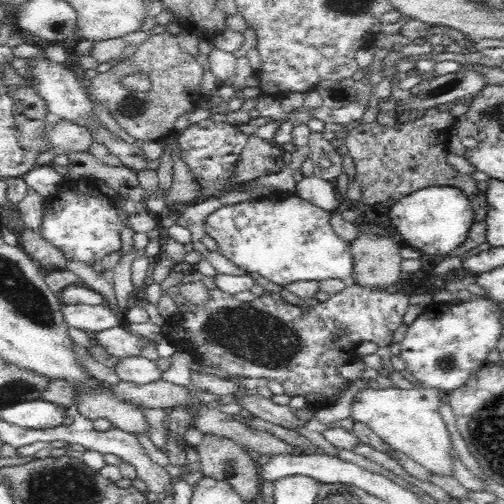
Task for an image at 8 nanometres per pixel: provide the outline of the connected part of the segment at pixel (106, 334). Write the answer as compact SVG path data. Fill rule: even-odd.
M114 326L108 330L101 330L91 334L93 344L104 347L112 357L128 358L128 356L140 356L142 350L139 337L130 334L125 326Z

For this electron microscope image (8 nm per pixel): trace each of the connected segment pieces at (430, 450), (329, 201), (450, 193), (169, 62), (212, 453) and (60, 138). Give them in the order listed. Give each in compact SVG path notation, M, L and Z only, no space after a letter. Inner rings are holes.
M398 388L386 389L366 389L360 391L351 404L352 418L356 423L364 423L370 427L384 442L390 445L393 450L404 452L408 458L420 463L424 468L433 474L442 476L452 475L452 457L450 450L454 453L450 433L446 427L446 422L440 415L440 404L445 400L444 393L432 388L422 390L412 388L411 390L400 390Z
M316 176L304 177L300 182L296 182L297 195L301 198L309 200L318 208L332 214L331 212L338 213L339 194L328 181L318 179Z
M433 185L401 198L389 207L389 217L394 230L402 234L406 246L422 255L450 255L462 247L474 224L474 207L463 191L453 187Z
M168 32L156 34L149 37L145 42L137 45L137 50L133 52L128 59L116 62L108 71L98 73L96 77L91 79L92 90L95 94L96 101L104 102L110 115L116 120L116 123L136 139L136 141L156 141L156 138L175 135L174 124L178 117L185 112L194 112L199 108L199 102L205 97L200 93L202 88L202 72L203 66L198 62L197 58L183 52L178 44L178 39ZM136 72L144 72L149 74L151 81L151 89L146 92L129 91L120 85L120 80L124 76L134 74Z
M203 434L202 441L195 446L195 450L200 457L200 470L206 476L229 482L238 491L244 502L254 500L254 497L258 496L258 490L260 490L260 483L262 482L259 475L260 464L254 460L245 447L226 437Z
M61 120L60 123L52 125L48 132L52 150L42 152L37 157L37 166L54 165L53 159L61 153L80 152L89 153L89 149L95 142L92 132L75 124L72 121Z

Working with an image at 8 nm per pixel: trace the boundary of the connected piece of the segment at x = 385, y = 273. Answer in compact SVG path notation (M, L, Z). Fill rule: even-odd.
M360 222L358 238L349 243L353 257L353 282L366 290L386 289L396 284L403 273L400 271L401 247L395 237L375 236L370 231L362 231Z

